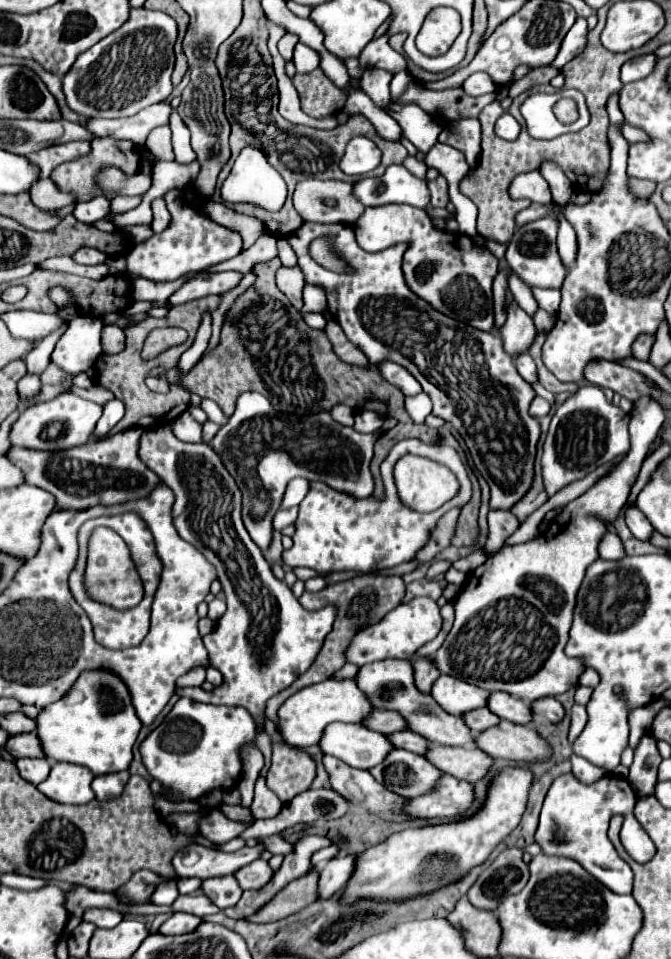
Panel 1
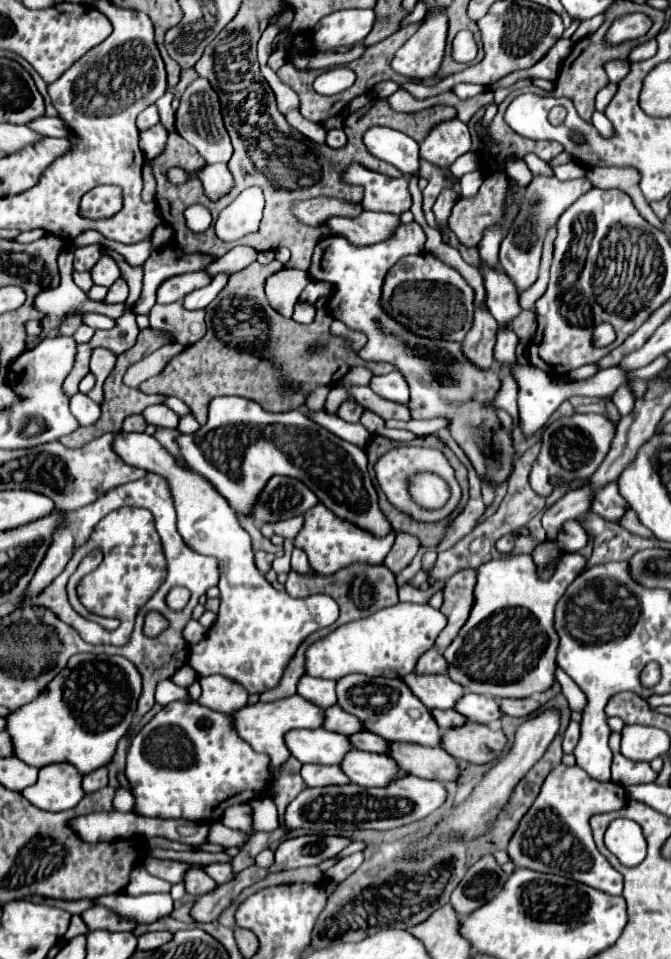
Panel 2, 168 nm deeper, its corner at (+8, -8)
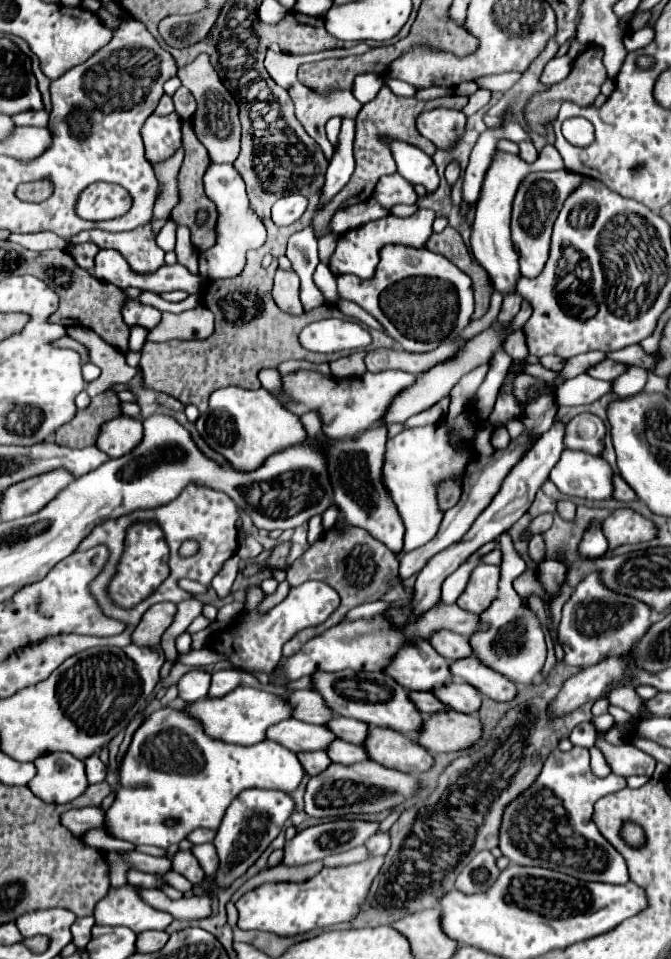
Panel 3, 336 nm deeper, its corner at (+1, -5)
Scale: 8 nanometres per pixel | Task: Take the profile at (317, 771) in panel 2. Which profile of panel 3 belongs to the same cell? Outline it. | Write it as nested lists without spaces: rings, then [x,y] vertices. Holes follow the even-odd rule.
[[[302,751],[302,753],[298,753],[298,761],[302,763],[302,767],[308,775],[322,773],[322,769],[326,769],[326,765],[330,765],[330,759],[326,757],[324,751]]]

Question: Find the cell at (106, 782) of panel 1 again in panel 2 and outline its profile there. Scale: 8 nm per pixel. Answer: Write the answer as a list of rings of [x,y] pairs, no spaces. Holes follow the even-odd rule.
[[[97,768],[95,772],[83,776],[83,790],[87,794],[91,792],[97,792],[99,788],[105,788],[109,784],[109,774],[107,774],[107,768]]]

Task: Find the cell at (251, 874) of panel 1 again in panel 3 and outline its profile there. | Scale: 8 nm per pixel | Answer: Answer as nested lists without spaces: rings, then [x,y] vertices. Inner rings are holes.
[[[204,843],[204,845],[194,845],[192,847],[192,855],[198,859],[200,867],[204,869],[206,875],[214,875],[214,869],[218,865],[218,855],[212,843]]]

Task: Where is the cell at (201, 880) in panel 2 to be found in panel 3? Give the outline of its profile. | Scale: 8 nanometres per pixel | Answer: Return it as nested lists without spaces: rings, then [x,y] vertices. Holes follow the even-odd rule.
[[[178,851],[172,857],[172,871],[178,871],[180,875],[184,875],[192,885],[198,885],[204,879],[204,871],[190,851]]]

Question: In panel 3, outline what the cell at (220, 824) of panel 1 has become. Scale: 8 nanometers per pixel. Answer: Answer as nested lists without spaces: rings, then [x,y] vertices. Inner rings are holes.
[[[82,807],[82,809],[70,809],[60,815],[60,823],[74,833],[76,837],[82,837],[90,825],[102,825],[104,827],[104,811],[100,807]]]

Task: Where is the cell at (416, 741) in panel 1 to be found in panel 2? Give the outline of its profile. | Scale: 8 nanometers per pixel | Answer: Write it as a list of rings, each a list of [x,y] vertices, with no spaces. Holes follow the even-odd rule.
[[[359,732],[355,736],[349,736],[353,748],[357,750],[367,750],[367,752],[377,752],[377,754],[387,754],[391,750],[391,742],[383,740],[381,736],[375,736],[371,732]]]

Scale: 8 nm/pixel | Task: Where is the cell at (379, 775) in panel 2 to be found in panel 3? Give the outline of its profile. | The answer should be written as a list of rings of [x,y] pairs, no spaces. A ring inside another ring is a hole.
[[[336,739],[328,745],[326,749],[328,757],[334,761],[334,763],[342,763],[342,765],[352,765],[354,761],[364,761],[366,759],[366,751],[358,745],[352,745],[352,743],[346,743],[342,739]]]

